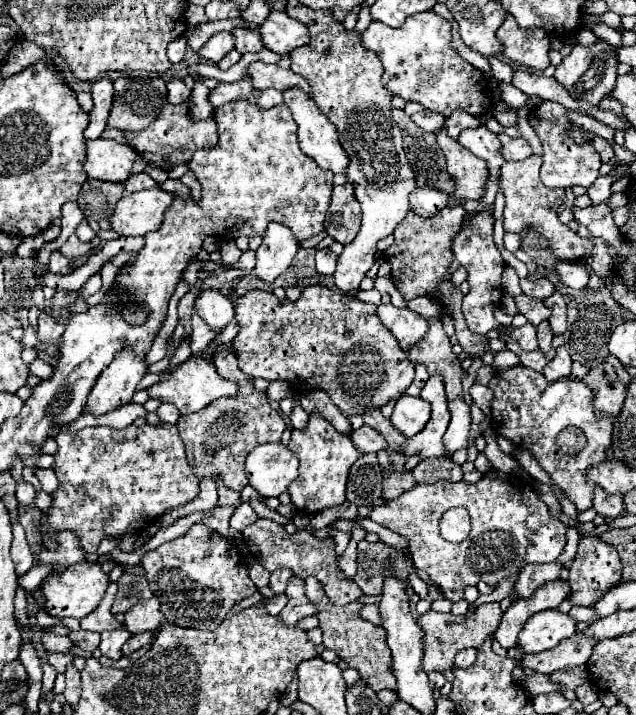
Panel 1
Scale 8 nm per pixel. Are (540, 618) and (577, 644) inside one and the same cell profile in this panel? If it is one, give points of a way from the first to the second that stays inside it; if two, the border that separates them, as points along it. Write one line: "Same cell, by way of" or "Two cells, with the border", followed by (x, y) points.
Two cells, with the border (525, 654), (536, 654), (555, 649), (564, 639), (568, 639), (568, 637), (577, 632)

